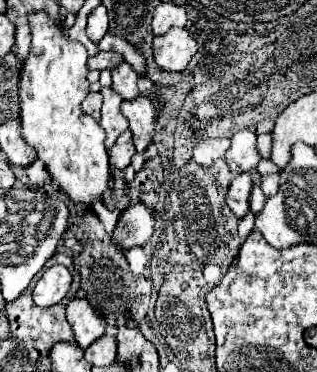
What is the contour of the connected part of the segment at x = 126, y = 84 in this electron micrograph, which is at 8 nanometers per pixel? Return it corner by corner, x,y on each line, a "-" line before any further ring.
121,61
113,71
113,89
123,97
123,99
133,99
139,95
139,87
137,87
137,73
125,63

